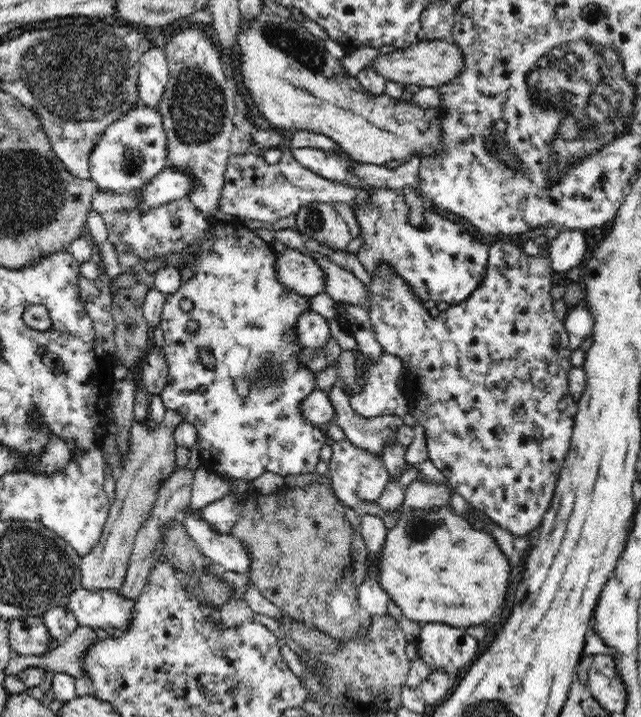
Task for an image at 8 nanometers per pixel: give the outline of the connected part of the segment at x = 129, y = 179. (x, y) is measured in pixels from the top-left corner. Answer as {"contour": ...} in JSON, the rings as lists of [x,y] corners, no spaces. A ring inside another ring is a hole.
{"contour":[[[139,104],[105,128],[89,154],[91,179],[106,191],[140,190],[168,163],[168,139],[158,110]]]}

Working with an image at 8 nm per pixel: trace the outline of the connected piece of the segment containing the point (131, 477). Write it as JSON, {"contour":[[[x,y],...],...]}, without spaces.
{"contour":[[[166,409],[163,421],[152,432],[140,421],[130,424],[132,441],[129,460],[115,476],[115,498],[109,509],[98,544],[82,556],[80,564],[81,587],[86,590],[119,590],[125,582],[135,538],[139,528],[148,520],[158,498],[158,490],[170,476],[177,472],[173,433],[182,422],[178,411]]]}

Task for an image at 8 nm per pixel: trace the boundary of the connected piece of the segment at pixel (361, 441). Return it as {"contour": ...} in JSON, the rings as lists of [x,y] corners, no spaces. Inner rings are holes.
{"contour":[[[335,384],[326,392],[334,404],[332,422],[340,426],[346,439],[356,448],[382,459],[382,451],[386,444],[397,441],[397,430],[404,424],[400,416],[382,415],[366,418],[358,415],[350,405],[350,394],[339,384]]]}

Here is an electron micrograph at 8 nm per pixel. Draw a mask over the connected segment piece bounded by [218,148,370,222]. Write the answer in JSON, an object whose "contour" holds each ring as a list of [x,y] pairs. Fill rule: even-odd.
{"contour":[[[289,150],[276,164],[268,164],[262,153],[248,152],[229,157],[225,185],[218,200],[218,209],[226,214],[226,219],[240,221],[241,218],[252,218],[262,222],[277,222],[280,218],[296,215],[306,203],[364,204],[370,200],[368,191],[362,187],[336,183],[310,172],[293,155],[289,155]]]}

